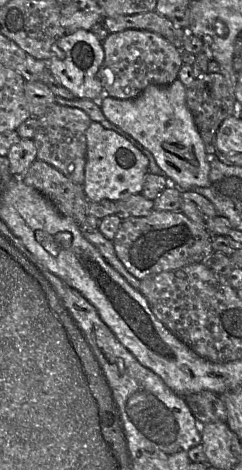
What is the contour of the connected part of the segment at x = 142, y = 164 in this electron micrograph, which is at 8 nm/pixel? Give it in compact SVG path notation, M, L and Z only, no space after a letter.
M92 121L86 131L86 164L83 191L89 201L119 201L140 194L148 173L148 158L130 141Z

